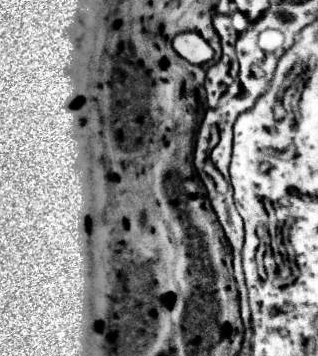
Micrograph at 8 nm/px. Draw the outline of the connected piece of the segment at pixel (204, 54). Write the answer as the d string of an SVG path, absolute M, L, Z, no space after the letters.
M179 33L175 39L173 39L173 49L183 57L187 59L189 63L193 65L201 65L201 63L207 63L213 59L213 49L211 45L199 35L199 33Z

